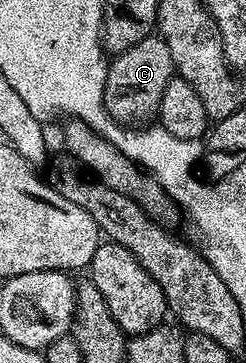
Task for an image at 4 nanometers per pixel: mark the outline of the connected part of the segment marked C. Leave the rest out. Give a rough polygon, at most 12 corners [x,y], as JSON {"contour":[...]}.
{"contour":[[154,34],[116,53],[105,70],[105,109],[144,125],[174,75]]}

